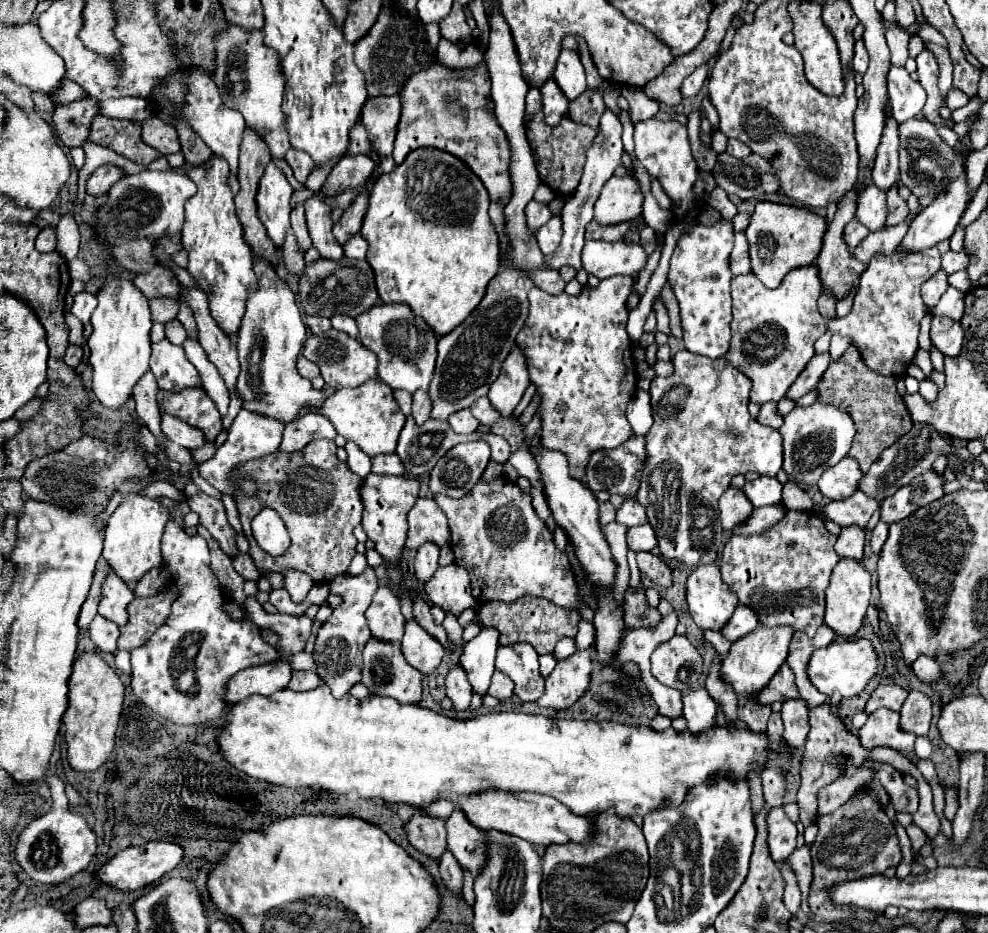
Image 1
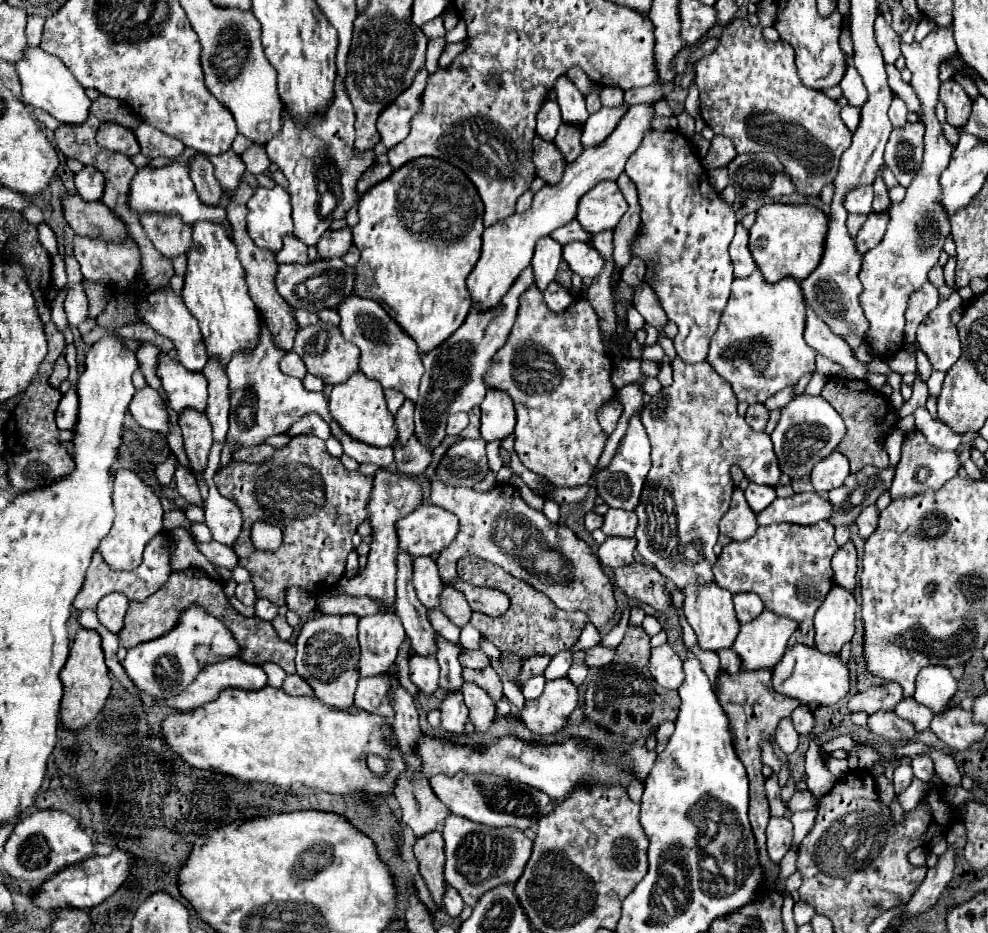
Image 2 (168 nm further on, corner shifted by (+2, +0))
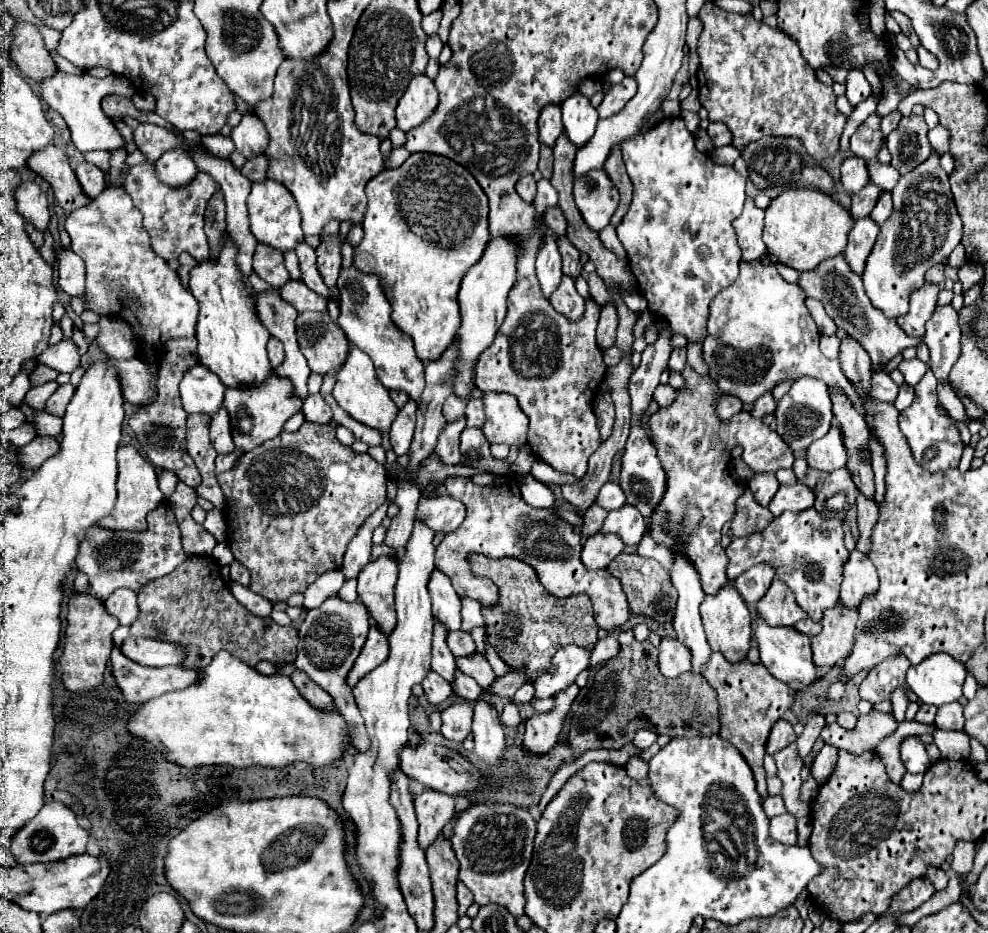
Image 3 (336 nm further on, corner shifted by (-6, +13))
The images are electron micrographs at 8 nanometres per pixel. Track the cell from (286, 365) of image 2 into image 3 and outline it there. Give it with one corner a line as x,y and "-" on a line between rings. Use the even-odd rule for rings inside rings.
276,337
268,339
268,357
270,357
272,367
278,367
284,361
284,347

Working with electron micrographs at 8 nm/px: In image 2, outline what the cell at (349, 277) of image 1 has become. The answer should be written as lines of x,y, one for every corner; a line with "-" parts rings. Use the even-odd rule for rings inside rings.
328,258
328,260
312,260
308,264
280,264
276,274
276,288
280,296
294,308
304,308
312,314
318,314
324,308
334,308
344,302
344,298
354,294
356,284
356,268
344,264
342,258

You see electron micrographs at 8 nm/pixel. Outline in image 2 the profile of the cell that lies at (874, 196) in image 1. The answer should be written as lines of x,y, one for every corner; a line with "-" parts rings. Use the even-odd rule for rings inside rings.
858,186
846,196
844,206
850,214
870,214
872,212
872,200
874,200
872,188
870,186

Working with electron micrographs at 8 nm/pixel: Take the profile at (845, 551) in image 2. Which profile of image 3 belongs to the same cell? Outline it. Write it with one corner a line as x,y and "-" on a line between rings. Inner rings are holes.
852,551
848,563
844,565
844,581
842,581
842,589
840,589
840,603
848,609
858,609
860,603
868,597
874,595
878,587
878,575
876,575
876,567
872,561
868,561
868,555
860,553
860,551

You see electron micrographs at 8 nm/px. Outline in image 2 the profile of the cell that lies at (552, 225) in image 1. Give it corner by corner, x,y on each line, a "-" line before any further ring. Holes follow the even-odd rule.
550,236
540,238
536,244
534,258
532,258
536,286
540,290
544,290
554,280
554,274
556,274
560,260
562,260
562,246
556,244
556,240
552,240

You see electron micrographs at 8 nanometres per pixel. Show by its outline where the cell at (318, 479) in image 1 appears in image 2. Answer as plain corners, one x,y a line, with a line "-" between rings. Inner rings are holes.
302,434
292,438
284,448
276,450
272,458
262,464
248,464
248,462
230,462
222,470
216,472
214,482
218,492
236,502
242,510
244,524
238,540
234,542
234,552
240,558
240,566
252,572
252,584
256,588
258,598
268,598
274,604
284,604
284,592
288,586
298,586
312,596
322,596
330,592
344,576
346,570
346,556
354,550
352,536
356,534
356,526
366,520
366,504
372,490
372,478
360,472
350,472
342,466
340,458
328,454
324,440
-
256,520
266,520
270,524
278,524
284,532
284,544
276,552
260,552
250,542
250,528

